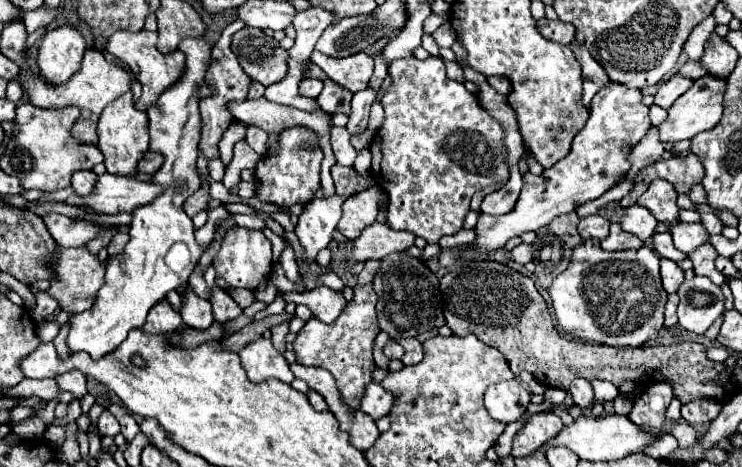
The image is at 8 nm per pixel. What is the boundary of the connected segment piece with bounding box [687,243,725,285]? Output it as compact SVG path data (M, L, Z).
M703 243L699 245L695 251L691 251L691 255L687 255L693 261L693 271L695 275L705 275L709 277L715 285L721 285L725 281L725 275L721 271L717 271L715 267L715 259L719 257L717 251L713 249L713 245Z

